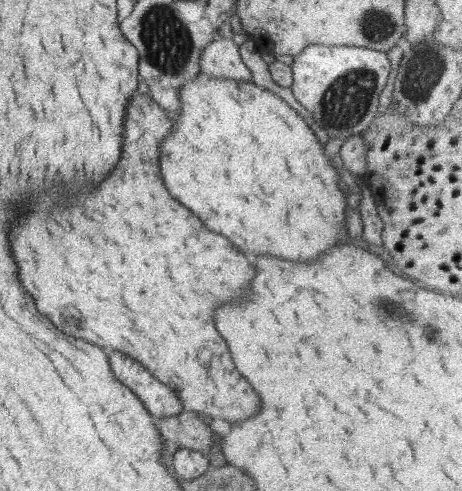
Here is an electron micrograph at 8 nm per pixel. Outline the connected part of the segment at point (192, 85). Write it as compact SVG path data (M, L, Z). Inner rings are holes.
M201 71L199 75L191 81L185 82L178 91L180 109L179 115L173 119L173 133L165 137L165 141L161 143L161 175L165 177L165 187L169 189L169 193L179 199L187 209L191 209L211 231L225 235L227 239L231 239L231 243L245 253L273 253L279 255L283 259L291 259L291 261L299 261L299 263L307 263L307 261L315 261L323 251L327 251L327 247L331 247L331 243L337 243L343 235L343 221L345 221L345 207L349 201L349 191L339 179L336 169L327 160L323 148L319 143L318 137L309 128L309 125L303 120L303 117L297 114L295 109L291 108L285 100L279 95L269 91L268 89L258 86L253 81L244 82L227 78L210 78Z

